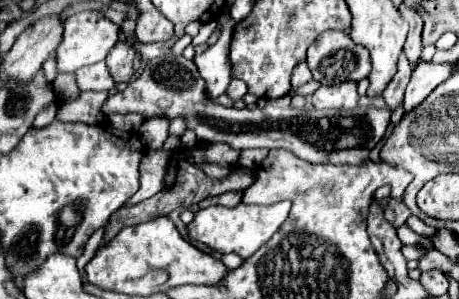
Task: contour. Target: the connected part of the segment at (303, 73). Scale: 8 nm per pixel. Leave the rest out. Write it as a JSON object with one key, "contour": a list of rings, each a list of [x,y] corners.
{"contour":[[[302,61],[302,63],[300,63],[300,65],[296,65],[296,69],[292,71],[292,91],[294,91],[296,87],[304,85],[304,83],[306,83],[306,81],[310,81],[310,79],[312,79],[310,69],[308,69],[306,61]]]}

